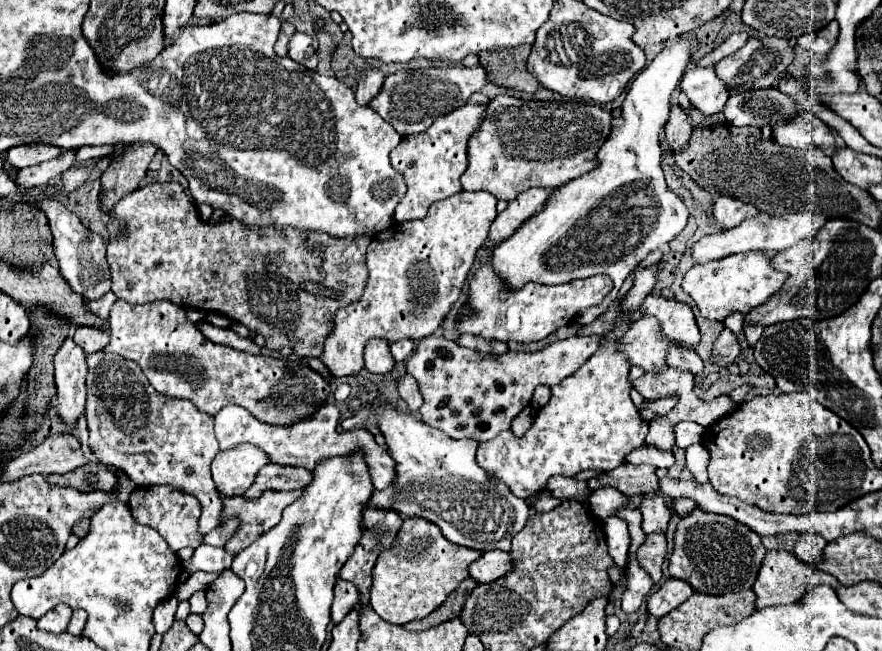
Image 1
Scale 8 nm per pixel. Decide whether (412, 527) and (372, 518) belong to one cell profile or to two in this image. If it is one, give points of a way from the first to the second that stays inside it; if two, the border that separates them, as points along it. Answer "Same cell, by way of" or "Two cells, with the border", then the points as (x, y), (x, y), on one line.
Two cells, with the border (370, 599), (375, 564), (379, 556), (395, 542), (400, 527), (406, 519)

